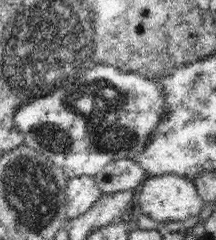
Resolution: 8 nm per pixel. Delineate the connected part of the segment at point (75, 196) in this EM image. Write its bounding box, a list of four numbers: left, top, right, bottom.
[64,176,103,220]

